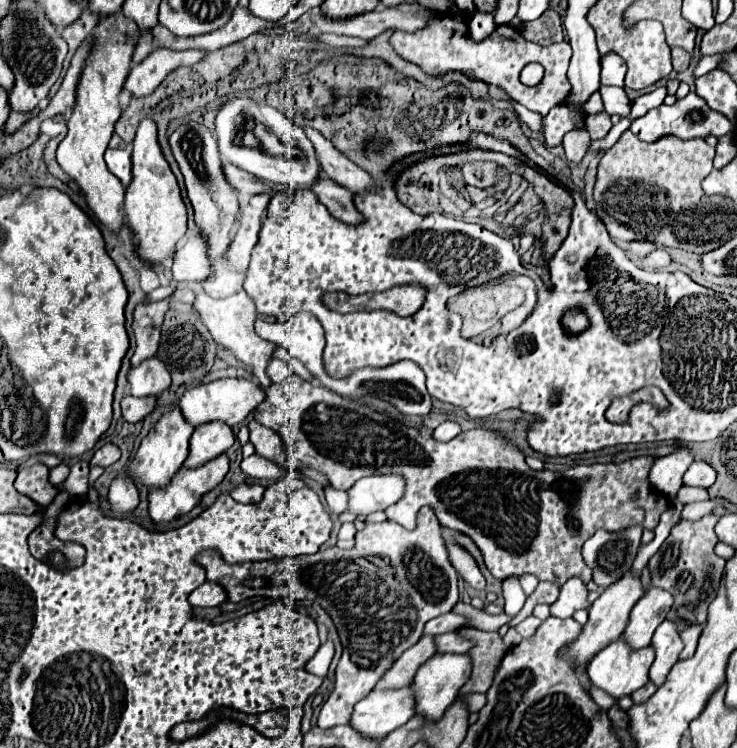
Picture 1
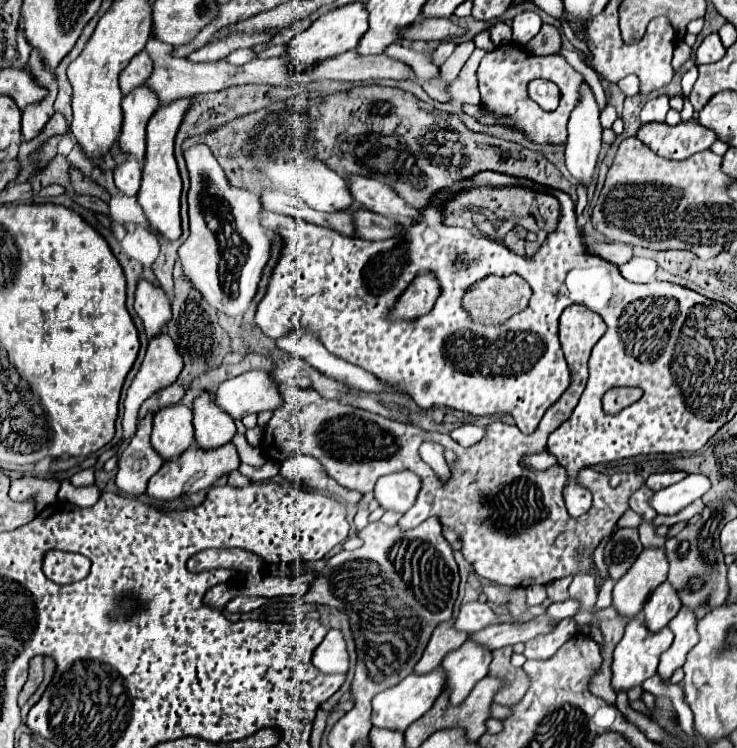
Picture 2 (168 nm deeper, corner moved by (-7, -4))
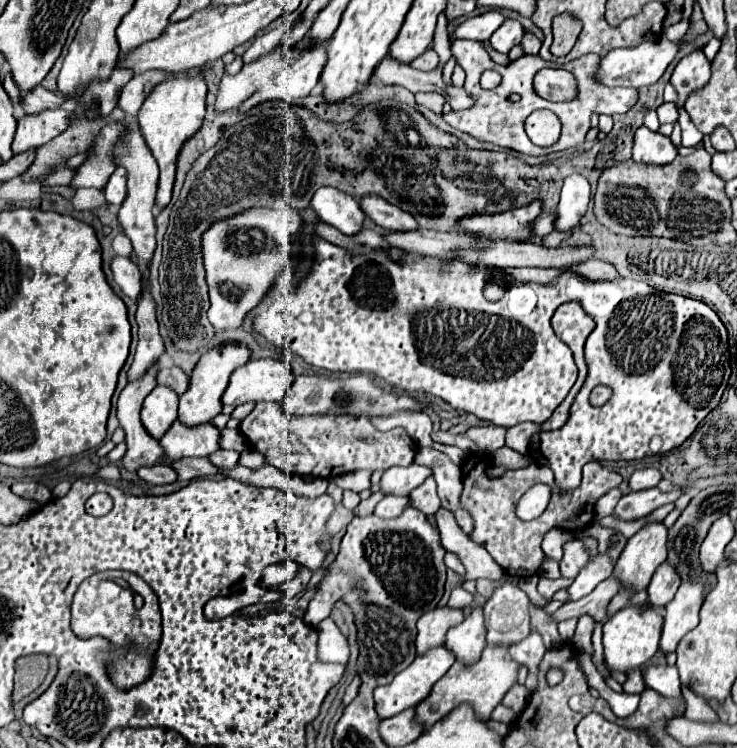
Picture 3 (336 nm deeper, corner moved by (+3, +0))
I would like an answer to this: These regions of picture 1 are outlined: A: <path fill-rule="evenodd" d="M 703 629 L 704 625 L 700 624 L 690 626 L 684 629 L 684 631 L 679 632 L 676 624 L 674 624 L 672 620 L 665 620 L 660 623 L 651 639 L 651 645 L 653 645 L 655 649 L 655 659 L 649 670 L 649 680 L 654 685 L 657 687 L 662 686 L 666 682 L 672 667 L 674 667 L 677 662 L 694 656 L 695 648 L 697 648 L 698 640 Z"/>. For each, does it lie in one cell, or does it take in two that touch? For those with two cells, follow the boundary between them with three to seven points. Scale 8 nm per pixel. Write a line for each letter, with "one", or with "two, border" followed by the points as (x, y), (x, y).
A: two, border (680, 632), (682, 648), (677, 656), (679, 661)

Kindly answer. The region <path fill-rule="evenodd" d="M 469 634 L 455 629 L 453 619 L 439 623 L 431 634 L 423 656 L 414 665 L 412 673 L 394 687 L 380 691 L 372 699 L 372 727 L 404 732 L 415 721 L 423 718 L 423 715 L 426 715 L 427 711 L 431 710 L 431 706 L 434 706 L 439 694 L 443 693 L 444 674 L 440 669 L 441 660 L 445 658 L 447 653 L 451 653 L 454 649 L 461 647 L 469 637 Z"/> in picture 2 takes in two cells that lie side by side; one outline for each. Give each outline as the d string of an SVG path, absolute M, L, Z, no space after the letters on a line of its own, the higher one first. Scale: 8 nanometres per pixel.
M453 619L439 623L431 634L423 656L414 665L412 673L426 675L426 673L431 673L431 671L440 668L441 660L445 658L445 655L461 647L469 634L455 629Z
M440 668L431 671L431 673L426 673L426 675L410 673L400 683L380 691L372 699L372 727L401 732L406 731L411 724L423 718L423 715L426 715L427 711L431 710L431 706L434 706L439 694L443 693L443 689L444 674Z

